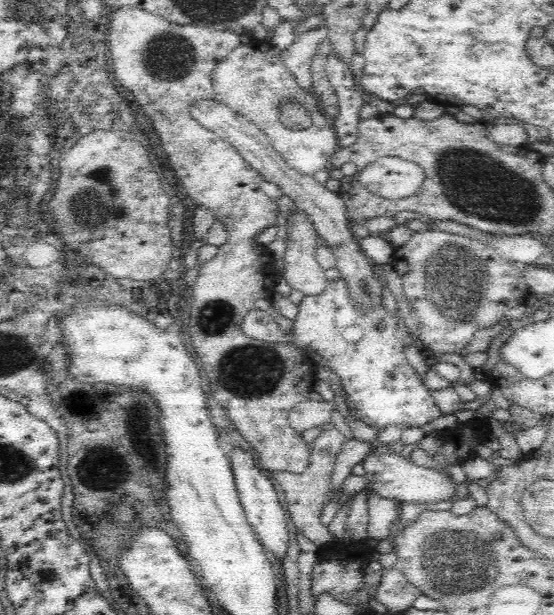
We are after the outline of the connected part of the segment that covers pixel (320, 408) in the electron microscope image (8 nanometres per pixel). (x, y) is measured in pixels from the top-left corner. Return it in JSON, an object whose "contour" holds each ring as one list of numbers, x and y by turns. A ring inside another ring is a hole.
{"contour":[[310,400,303,401,291,411,289,415,290,427,301,435,304,431,330,422,330,414,334,409,333,402,327,403,324,400,321,403]]}

